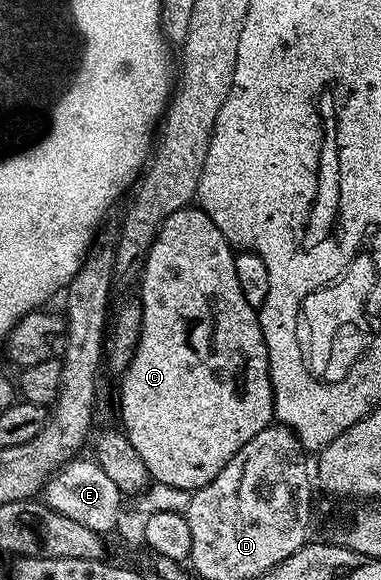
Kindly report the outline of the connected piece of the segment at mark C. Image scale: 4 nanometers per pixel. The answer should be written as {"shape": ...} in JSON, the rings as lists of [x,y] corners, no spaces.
{"shape":[[[201,207],[181,208],[176,210],[176,214],[172,214],[166,219],[152,242],[146,265],[140,273],[142,333],[132,362],[120,376],[120,380],[122,380],[122,420],[126,423],[124,431],[128,439],[131,440],[132,446],[136,448],[137,453],[144,460],[151,481],[155,484],[179,487],[180,490],[191,494],[208,486],[208,482],[212,482],[212,478],[216,478],[224,470],[229,460],[256,434],[270,426],[275,419],[274,388],[270,384],[268,350],[264,342],[262,327],[258,321],[257,311],[252,306],[248,306],[248,302],[244,298],[244,290],[240,290],[240,281],[236,278],[235,255],[235,249],[224,238],[224,234],[220,234],[216,222],[212,222],[212,218],[208,218],[208,214],[203,212]]]}

